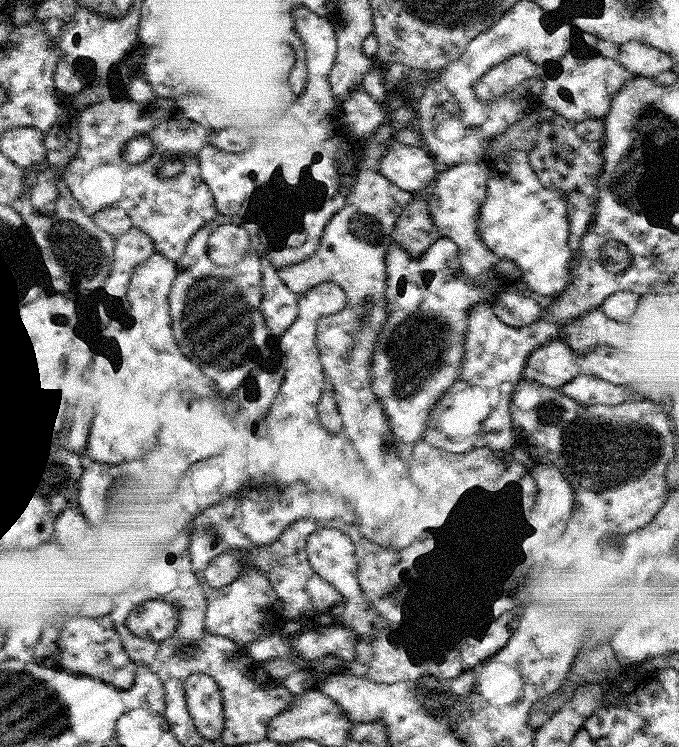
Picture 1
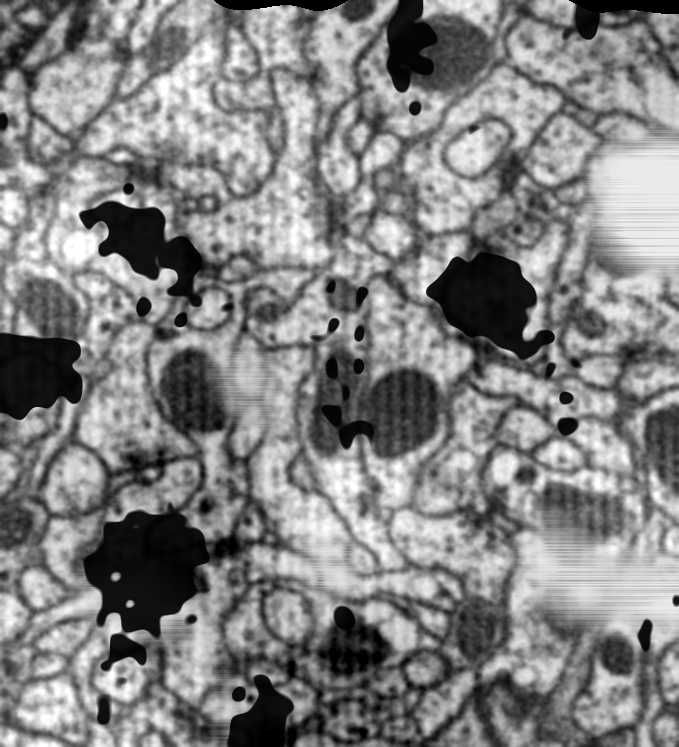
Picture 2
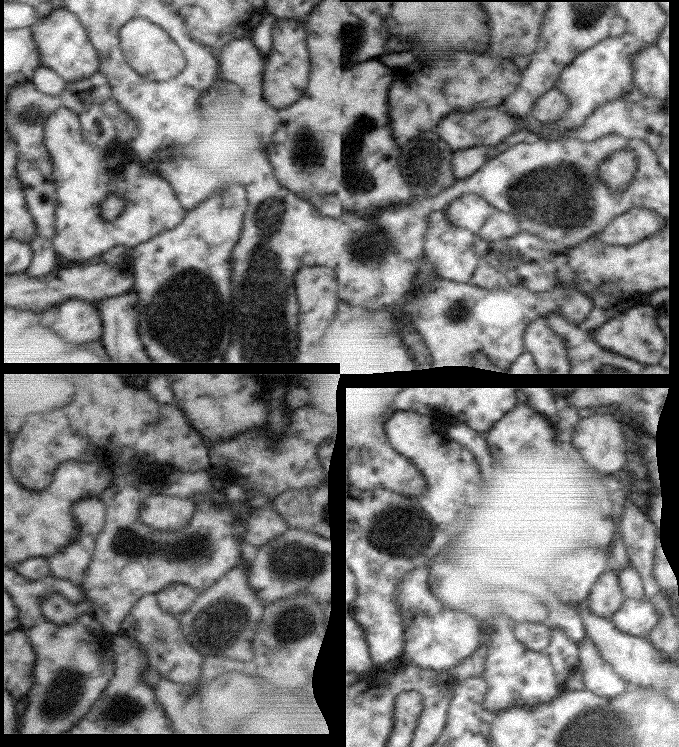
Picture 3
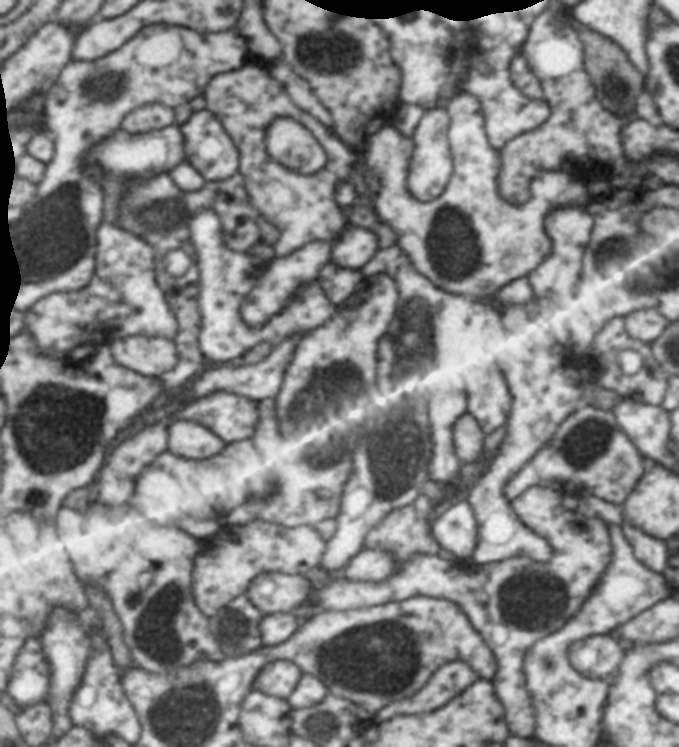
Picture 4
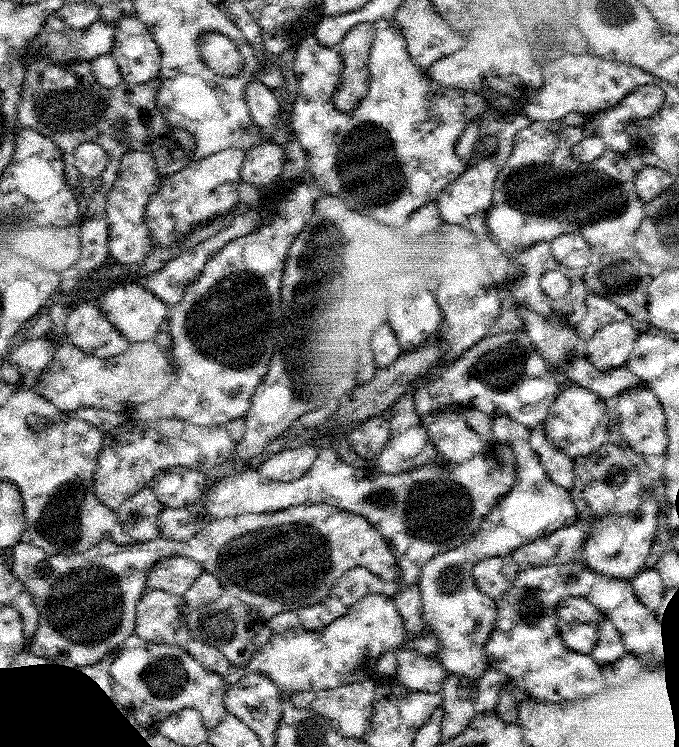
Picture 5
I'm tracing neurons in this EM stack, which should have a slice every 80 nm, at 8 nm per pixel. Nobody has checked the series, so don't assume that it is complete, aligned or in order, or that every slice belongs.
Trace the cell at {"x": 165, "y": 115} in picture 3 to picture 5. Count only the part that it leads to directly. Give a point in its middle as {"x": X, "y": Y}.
{"x": 212, "y": 108}

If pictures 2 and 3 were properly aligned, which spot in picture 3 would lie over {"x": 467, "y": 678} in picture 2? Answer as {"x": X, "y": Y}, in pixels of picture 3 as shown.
{"x": 429, "y": 217}

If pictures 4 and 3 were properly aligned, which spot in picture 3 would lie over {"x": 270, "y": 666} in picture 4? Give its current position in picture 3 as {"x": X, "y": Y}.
{"x": 458, "y": 198}

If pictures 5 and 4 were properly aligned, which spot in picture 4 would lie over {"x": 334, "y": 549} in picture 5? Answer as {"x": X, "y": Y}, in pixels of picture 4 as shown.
{"x": 432, "y": 640}

